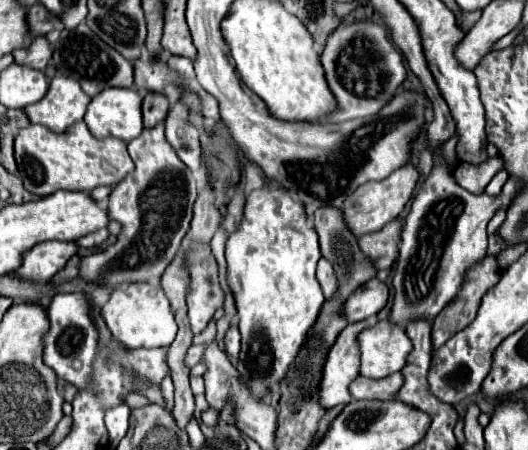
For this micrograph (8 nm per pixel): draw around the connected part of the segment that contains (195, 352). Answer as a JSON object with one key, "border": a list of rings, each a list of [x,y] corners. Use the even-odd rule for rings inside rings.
{"border":[[[200,344],[200,346],[190,346],[188,352],[186,352],[186,360],[184,360],[184,364],[186,364],[188,368],[196,366],[196,364],[200,362],[200,352],[204,352],[204,344]]]}

